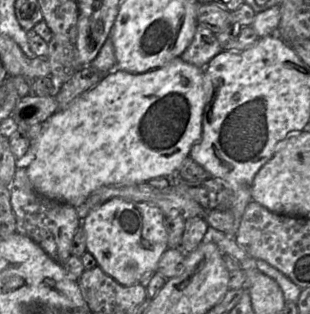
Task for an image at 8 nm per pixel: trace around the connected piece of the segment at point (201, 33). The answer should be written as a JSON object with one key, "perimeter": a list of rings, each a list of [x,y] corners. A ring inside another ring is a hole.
{"perimeter":[[[198,23],[190,45],[180,55],[180,58],[194,66],[205,68],[208,62],[222,51],[216,35]]]}

